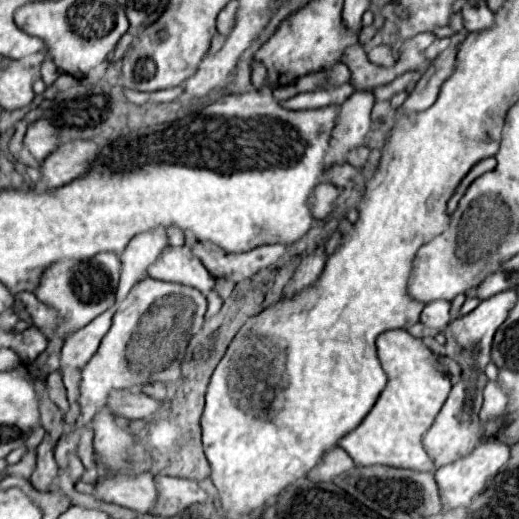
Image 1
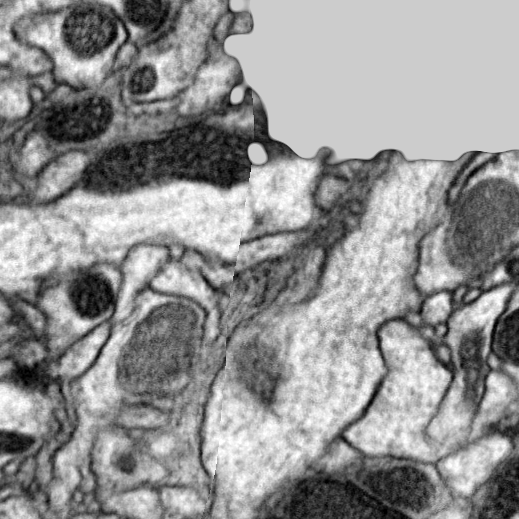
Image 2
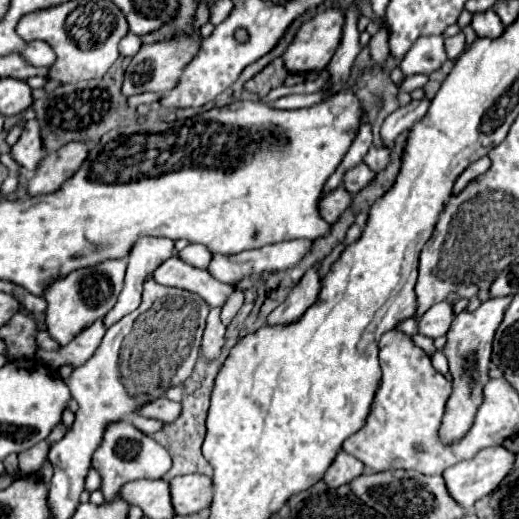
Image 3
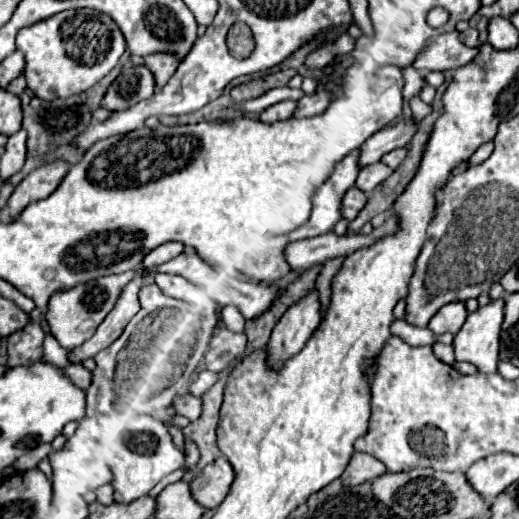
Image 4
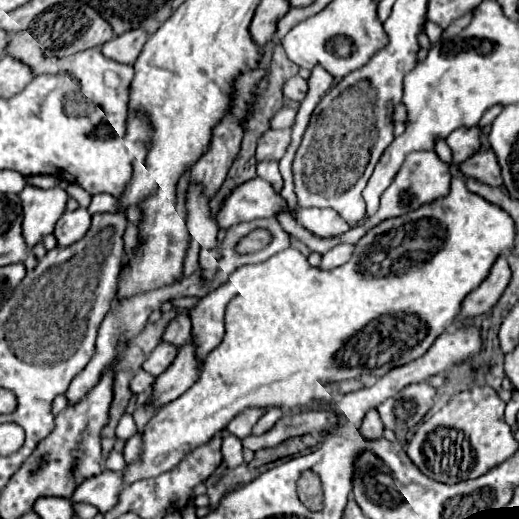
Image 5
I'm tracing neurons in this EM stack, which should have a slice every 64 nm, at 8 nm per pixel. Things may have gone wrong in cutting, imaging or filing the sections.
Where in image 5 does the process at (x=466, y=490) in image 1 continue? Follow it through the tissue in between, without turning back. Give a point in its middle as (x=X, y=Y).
(x=9, y=75)

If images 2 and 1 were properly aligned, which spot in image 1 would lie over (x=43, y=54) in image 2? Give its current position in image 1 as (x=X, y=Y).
(x=44, y=44)

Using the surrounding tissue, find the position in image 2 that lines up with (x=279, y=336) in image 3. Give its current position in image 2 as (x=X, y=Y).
(x=280, y=326)

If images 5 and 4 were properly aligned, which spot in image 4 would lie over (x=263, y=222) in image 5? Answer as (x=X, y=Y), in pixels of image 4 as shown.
(x=248, y=279)

